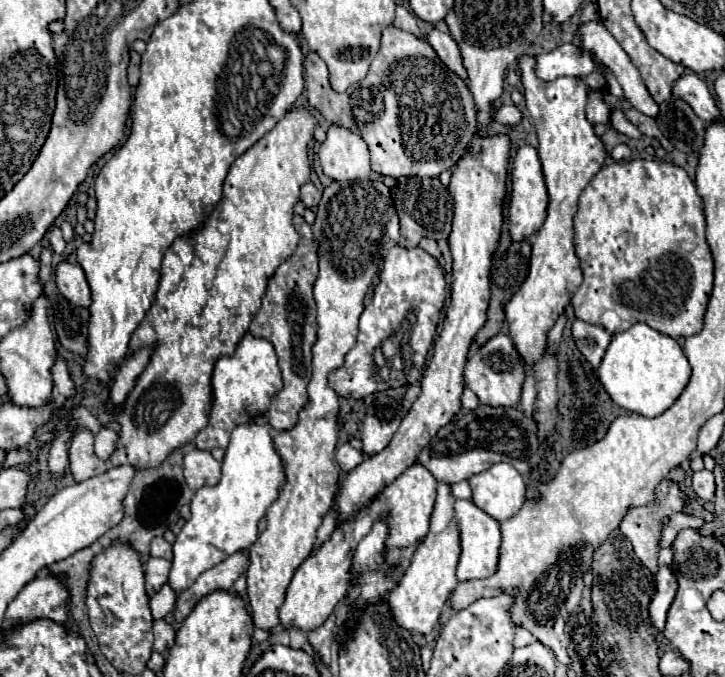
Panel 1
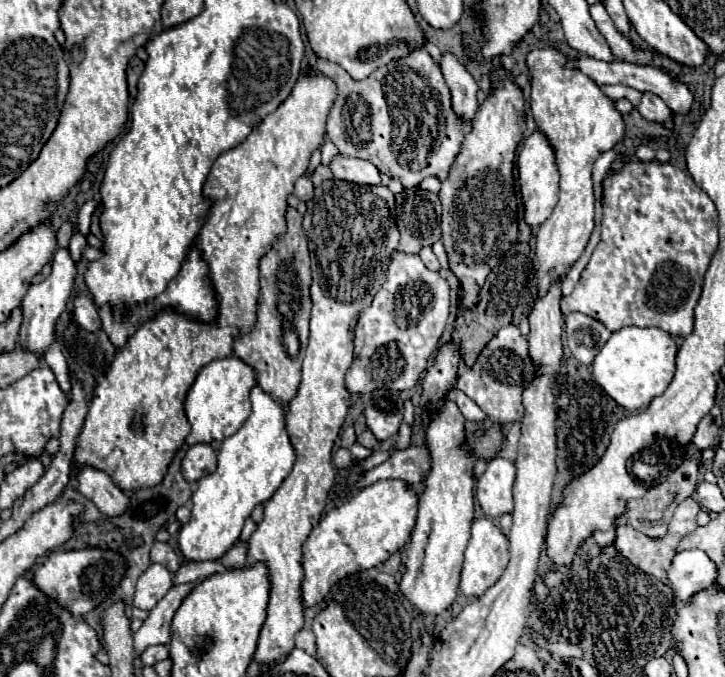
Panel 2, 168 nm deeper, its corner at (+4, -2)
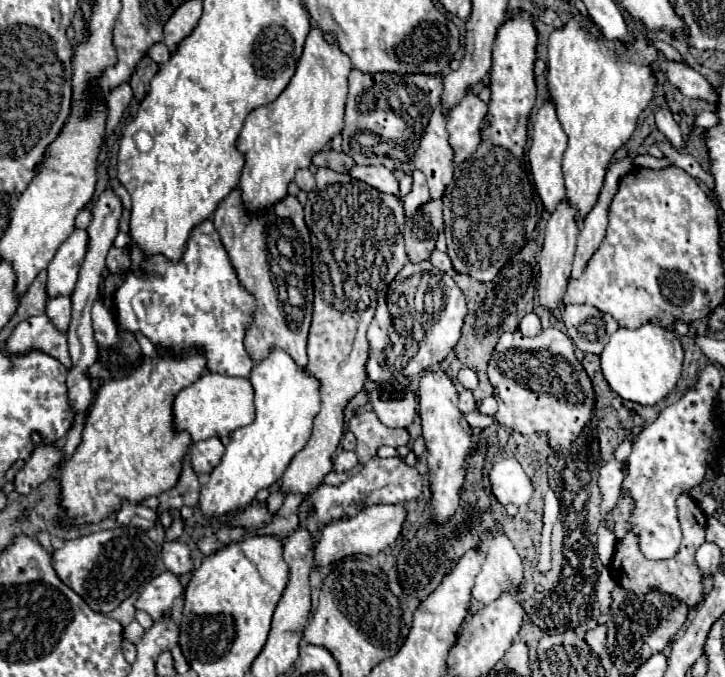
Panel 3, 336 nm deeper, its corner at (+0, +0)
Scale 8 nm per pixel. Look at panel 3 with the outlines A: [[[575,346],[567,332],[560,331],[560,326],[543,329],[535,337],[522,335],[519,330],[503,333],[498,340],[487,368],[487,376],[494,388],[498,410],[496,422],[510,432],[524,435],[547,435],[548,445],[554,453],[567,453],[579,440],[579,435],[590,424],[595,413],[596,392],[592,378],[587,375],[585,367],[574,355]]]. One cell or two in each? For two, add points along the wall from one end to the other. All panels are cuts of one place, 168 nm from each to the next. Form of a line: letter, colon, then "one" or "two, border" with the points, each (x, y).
A: one

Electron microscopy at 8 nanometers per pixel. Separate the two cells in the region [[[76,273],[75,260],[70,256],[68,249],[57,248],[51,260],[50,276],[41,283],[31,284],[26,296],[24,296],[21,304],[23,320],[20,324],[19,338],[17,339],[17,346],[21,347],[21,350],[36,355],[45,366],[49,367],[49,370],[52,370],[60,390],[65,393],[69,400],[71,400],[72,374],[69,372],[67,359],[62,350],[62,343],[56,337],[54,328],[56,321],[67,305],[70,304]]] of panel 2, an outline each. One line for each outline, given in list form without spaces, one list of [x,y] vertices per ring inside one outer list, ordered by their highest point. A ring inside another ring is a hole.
[[[57,248],[51,260],[50,276],[41,283],[31,284],[22,301],[23,320],[17,339],[17,346],[21,347],[21,350],[29,351],[29,353],[43,360],[46,351],[57,339],[54,330],[56,321],[67,305],[70,304],[76,273],[75,260],[70,256],[68,249]]]
[[[57,338],[48,351],[46,351],[42,363],[49,367],[49,370],[52,370],[60,390],[65,393],[67,399],[71,400],[72,374],[69,372],[66,361],[66,356],[62,350],[62,343]]]

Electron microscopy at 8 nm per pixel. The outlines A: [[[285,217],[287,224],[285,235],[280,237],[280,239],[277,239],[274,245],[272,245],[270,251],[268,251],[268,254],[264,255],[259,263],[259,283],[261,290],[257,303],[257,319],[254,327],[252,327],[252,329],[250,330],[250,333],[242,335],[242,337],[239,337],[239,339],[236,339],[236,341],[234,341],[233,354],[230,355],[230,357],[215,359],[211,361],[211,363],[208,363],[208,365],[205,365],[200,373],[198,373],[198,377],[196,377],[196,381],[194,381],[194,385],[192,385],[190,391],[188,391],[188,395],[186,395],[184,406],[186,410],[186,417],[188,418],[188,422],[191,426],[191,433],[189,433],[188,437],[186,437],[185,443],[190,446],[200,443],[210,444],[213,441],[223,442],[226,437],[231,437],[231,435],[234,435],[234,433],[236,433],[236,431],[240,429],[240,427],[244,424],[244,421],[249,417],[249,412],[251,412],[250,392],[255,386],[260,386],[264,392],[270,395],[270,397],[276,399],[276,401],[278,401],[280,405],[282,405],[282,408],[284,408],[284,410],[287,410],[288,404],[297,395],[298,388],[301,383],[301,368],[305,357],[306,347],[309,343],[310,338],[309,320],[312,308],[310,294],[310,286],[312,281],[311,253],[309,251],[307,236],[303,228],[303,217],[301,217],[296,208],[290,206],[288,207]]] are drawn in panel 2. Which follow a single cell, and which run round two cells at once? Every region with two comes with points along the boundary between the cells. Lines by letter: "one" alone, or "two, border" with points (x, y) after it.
A: two, border (233, 354), (253, 368), (257, 385)

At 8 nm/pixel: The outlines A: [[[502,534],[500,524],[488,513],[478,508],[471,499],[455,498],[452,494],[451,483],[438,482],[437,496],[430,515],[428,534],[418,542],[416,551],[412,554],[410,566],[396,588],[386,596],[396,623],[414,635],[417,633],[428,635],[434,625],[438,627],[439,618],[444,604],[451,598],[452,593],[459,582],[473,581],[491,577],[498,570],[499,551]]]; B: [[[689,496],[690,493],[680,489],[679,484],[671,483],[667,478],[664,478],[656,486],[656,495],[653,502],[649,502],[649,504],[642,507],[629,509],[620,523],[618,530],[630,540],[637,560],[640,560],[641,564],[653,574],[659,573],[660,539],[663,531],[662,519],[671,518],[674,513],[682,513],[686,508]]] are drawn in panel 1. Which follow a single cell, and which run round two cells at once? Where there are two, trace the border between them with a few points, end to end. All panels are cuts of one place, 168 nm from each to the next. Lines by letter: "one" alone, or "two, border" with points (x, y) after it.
A: two, border (457, 498), (452, 508), (459, 529), (460, 554), (456, 566), (456, 578), (459, 581)
B: one

